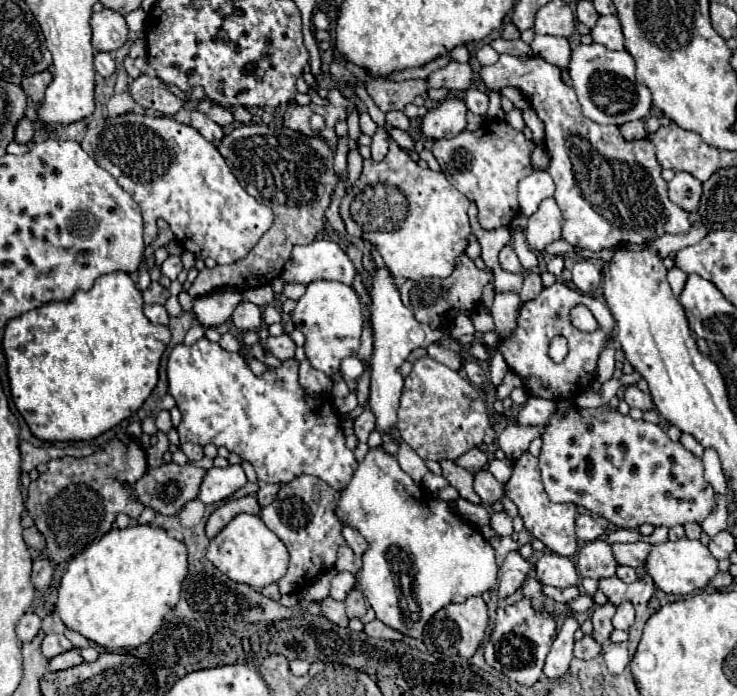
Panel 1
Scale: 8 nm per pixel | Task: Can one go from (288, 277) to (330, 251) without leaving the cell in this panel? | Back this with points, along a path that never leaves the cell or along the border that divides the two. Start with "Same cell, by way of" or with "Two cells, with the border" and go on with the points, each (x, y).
Same cell, by way of (311, 265)

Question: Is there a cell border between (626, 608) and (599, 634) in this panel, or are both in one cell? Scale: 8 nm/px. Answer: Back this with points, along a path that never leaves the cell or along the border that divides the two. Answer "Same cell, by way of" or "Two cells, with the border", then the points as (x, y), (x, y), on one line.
Two cells, with the border (614, 630), (612, 620), (615, 616), (617, 606)

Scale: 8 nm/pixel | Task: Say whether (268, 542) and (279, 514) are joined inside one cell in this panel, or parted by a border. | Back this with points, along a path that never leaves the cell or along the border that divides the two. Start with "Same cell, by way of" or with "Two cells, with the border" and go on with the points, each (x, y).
Two cells, with the border (258, 515), (261, 521), (281, 539), (289, 552), (290, 559), (287, 572), (277, 581), (277, 584)

